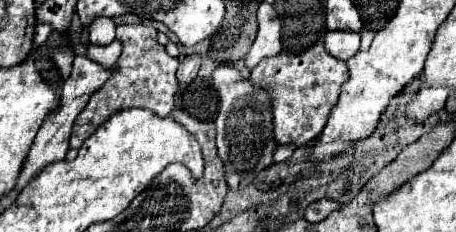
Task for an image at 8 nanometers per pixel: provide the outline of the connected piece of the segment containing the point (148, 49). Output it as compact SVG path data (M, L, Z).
M116 26L116 38L122 42L124 50L120 60L116 62L116 70L106 82L106 86L96 92L84 112L74 122L70 146L80 148L80 144L92 136L92 132L114 112L124 108L146 108L156 112L156 116L168 116L174 108L174 98L178 90L176 70L178 70L178 58L172 58L166 54L164 46L156 42L156 30L150 26Z

